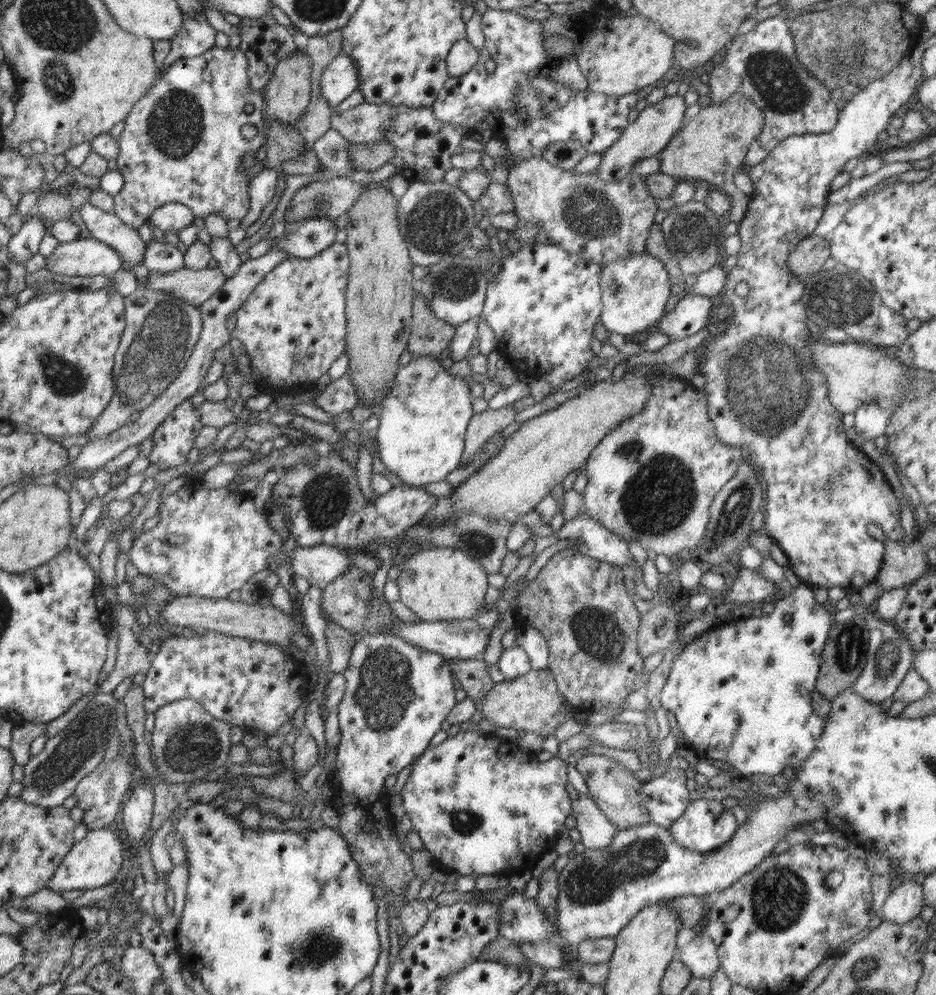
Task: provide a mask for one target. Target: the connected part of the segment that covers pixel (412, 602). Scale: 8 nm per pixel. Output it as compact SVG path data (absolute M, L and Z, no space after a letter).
M432 548L414 554L399 566L401 572L396 580L399 600L420 621L476 620L479 616L489 587L489 575L468 554L454 548Z

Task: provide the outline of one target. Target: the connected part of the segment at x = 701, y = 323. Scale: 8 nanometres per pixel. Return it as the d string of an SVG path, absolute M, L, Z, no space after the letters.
M694 293L683 296L676 306L657 322L657 328L660 333L672 336L673 340L692 336L706 326L706 320L714 314L712 310L715 310L717 302L711 297Z

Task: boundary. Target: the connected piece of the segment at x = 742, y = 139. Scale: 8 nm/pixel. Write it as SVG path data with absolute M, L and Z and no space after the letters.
M738 93L732 95L726 103L720 105L711 104L708 107L702 107L697 116L689 120L680 131L670 140L669 144L658 154L661 160L659 172L677 179L686 179L688 181L694 179L706 180L711 188L716 188L729 196L732 204L732 210L723 218L725 222L739 223L747 214L749 204L749 195L744 194L734 182L734 174L744 168L744 159L750 144L756 141L760 136L762 128L764 128L764 113L760 111L758 106L752 104L750 99Z

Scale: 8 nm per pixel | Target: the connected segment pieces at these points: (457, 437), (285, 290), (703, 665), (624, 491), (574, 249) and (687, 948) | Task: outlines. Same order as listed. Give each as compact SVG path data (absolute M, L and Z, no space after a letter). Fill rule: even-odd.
M414 357L397 370L394 386L380 404L377 445L382 464L396 474L409 487L418 487L430 482L440 482L460 464L465 445L468 423L475 413L470 395L471 380L450 375L435 357Z
M334 241L328 248L325 248L316 256L310 258L288 257L287 259L282 260L276 268L267 272L266 276L263 276L263 279L256 285L255 290L250 293L246 302L242 303L242 306L236 310L236 326L231 330L231 336L238 339L246 349L246 353L251 360L251 366L248 373L254 375L258 374L258 377L255 380L262 379L264 385L266 384L270 386L270 388L276 388L276 390L282 392L282 394L290 394L290 396L294 396L294 394L298 394L298 392L304 393L312 390L312 388L316 386L318 378L329 372L331 364L345 352L347 327L347 320L345 317L345 296L348 288L348 279L349 254L347 246L345 243L340 243L338 241Z
M806 583L794 588L788 596L778 599L774 606L772 614L748 617L742 620L733 619L725 624L719 623L696 636L692 642L686 643L682 653L673 660L669 681L666 682L662 694L660 694L662 708L670 710L674 714L678 728L684 734L684 742L681 743L681 746L687 746L690 750L694 750L700 758L714 758L717 762L728 762L734 773L744 777L753 776L754 774L776 776L776 774L782 774L782 770L786 766L791 766L794 769L800 763L803 763L803 760L806 760L807 756L810 756L810 753L817 747L818 739L825 727L825 718L814 714L810 702L811 693L815 691L818 673L820 672L821 654L828 634L830 634L830 629L834 626L832 618L825 606L814 599L813 586L808 586ZM786 614L790 616L790 622L786 622L786 618L784 618Z
M657 378L644 410L627 418L618 426L614 426L613 430L594 447L594 450L586 459L587 485L583 491L583 506L592 518L596 518L604 528L616 533L627 544L640 542L640 546L644 551L648 552L650 550L650 552L665 558L665 560L671 560L673 557L683 559L689 549L694 549L704 539L709 519L709 508L715 494L718 494L718 491L736 474L738 465L742 463L743 457L740 447L734 448L722 444L715 435L714 423L710 420L706 395L703 391L694 388L690 381L686 379Z
M534 156L510 168L507 187L512 193L518 220L532 222L566 252L599 265L629 254L646 251L646 240L659 208L645 185L645 178L634 173L606 184L596 170L574 174Z
M702 932L681 948L680 960L690 969L692 977L710 979L721 966L714 941Z

